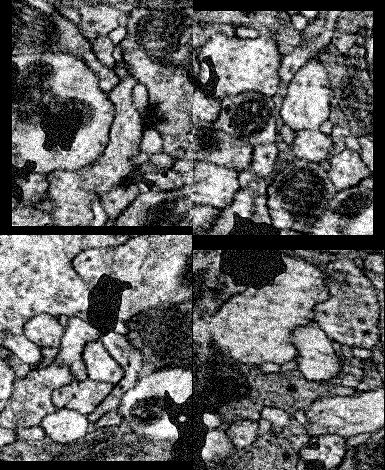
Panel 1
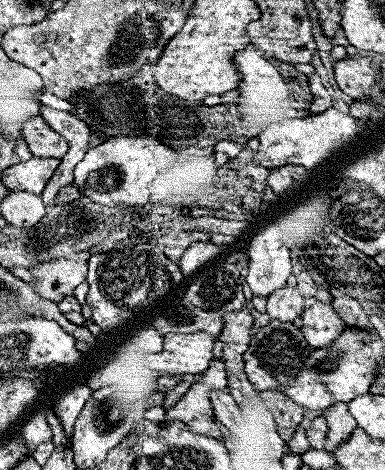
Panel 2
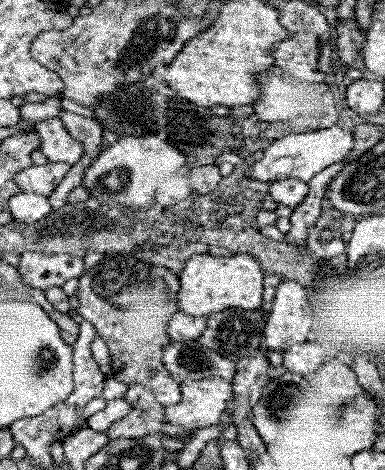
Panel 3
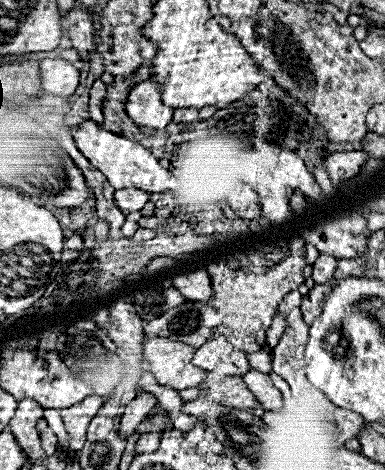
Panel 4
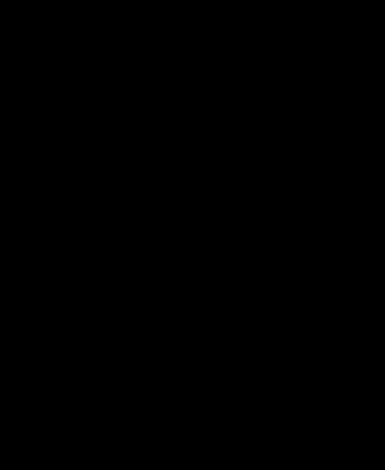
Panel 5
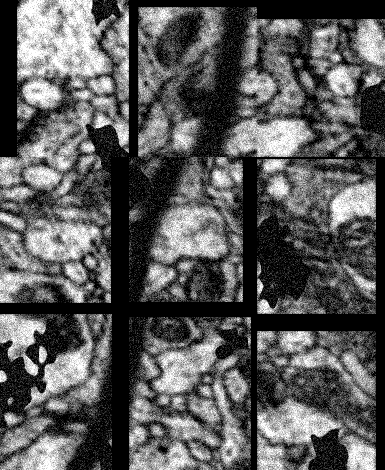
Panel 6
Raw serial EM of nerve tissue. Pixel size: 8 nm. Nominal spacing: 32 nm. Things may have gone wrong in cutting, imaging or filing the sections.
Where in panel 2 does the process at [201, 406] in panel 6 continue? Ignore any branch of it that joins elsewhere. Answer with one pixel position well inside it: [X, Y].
[227, 411]

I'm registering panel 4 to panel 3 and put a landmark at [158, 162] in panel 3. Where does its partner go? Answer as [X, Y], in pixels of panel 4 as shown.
[259, 174]

